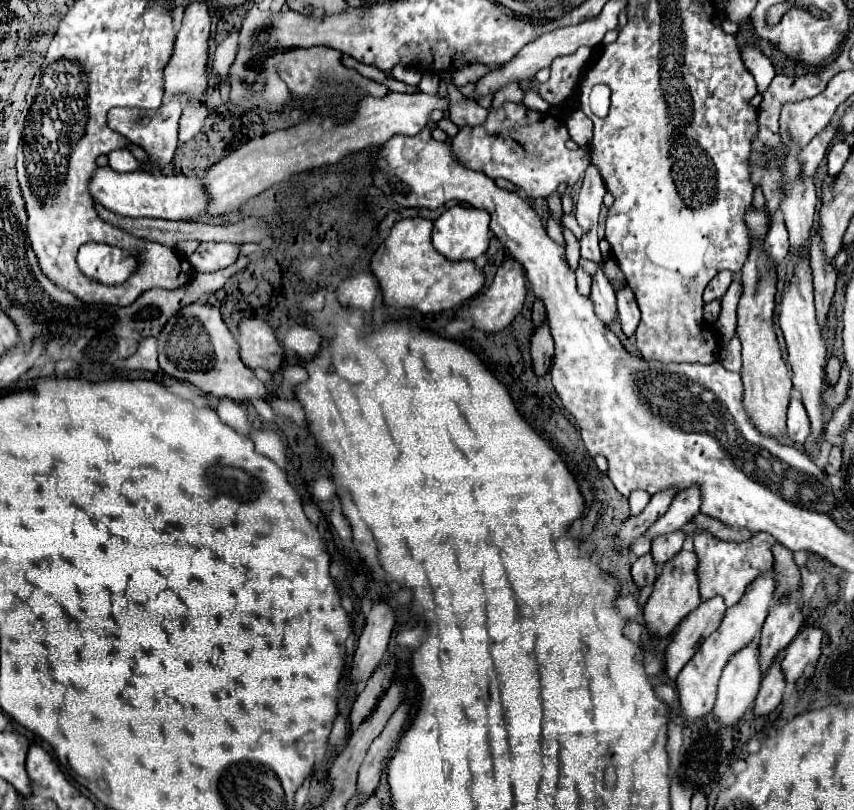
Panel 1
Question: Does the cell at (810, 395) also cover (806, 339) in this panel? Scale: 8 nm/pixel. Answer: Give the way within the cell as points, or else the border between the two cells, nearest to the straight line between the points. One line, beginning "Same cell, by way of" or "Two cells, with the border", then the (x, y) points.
Same cell, by way of (813, 367)

